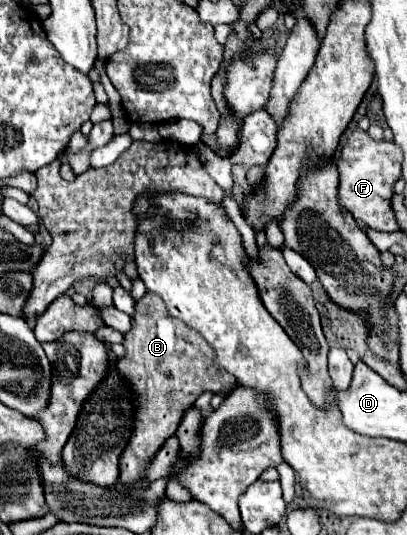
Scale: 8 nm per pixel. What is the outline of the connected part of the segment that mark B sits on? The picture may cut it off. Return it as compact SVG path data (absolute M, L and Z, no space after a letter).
M147 291L135 303L131 319L131 331L123 335L125 355L115 361L115 369L129 383L135 397L131 439L119 457L119 481L123 485L131 485L147 477L147 465L163 443L175 435L185 411L193 407L201 393L211 391L225 395L229 387L235 387L233 375L215 363L213 347L201 333L173 319L157 293Z

